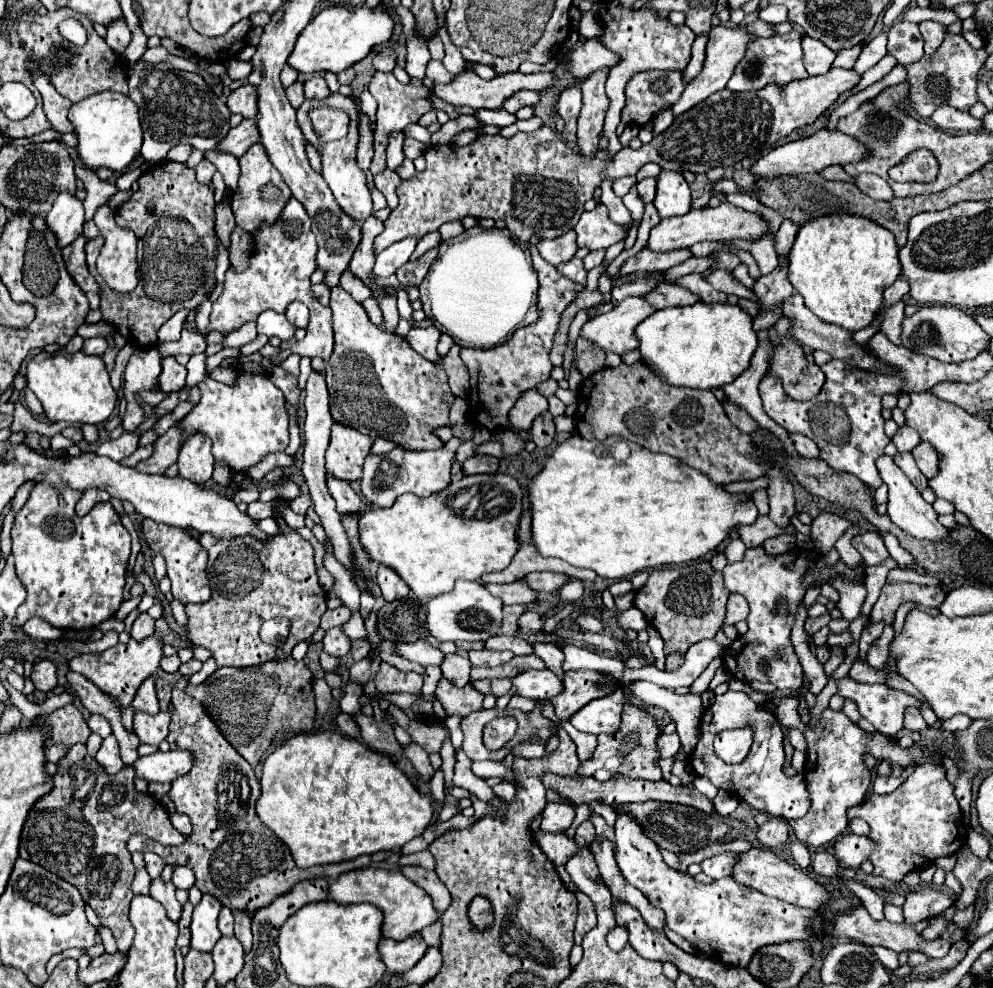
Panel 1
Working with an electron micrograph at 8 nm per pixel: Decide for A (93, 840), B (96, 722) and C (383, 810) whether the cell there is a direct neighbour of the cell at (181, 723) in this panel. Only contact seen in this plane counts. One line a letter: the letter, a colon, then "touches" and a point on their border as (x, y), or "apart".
A: touches (153, 841)
B: apart
C: touches (288, 847)

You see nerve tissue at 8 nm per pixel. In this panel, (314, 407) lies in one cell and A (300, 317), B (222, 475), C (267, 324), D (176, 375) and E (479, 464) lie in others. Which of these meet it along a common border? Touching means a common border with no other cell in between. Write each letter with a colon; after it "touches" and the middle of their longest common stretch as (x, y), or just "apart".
A: apart
B: apart
C: apart
D: apart
E: apart

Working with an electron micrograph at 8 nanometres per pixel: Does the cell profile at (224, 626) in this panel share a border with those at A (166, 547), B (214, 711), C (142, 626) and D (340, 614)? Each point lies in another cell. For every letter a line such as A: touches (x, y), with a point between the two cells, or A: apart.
A: touches (206, 576)
B: touches (260, 663)
C: apart
D: touches (321, 616)

